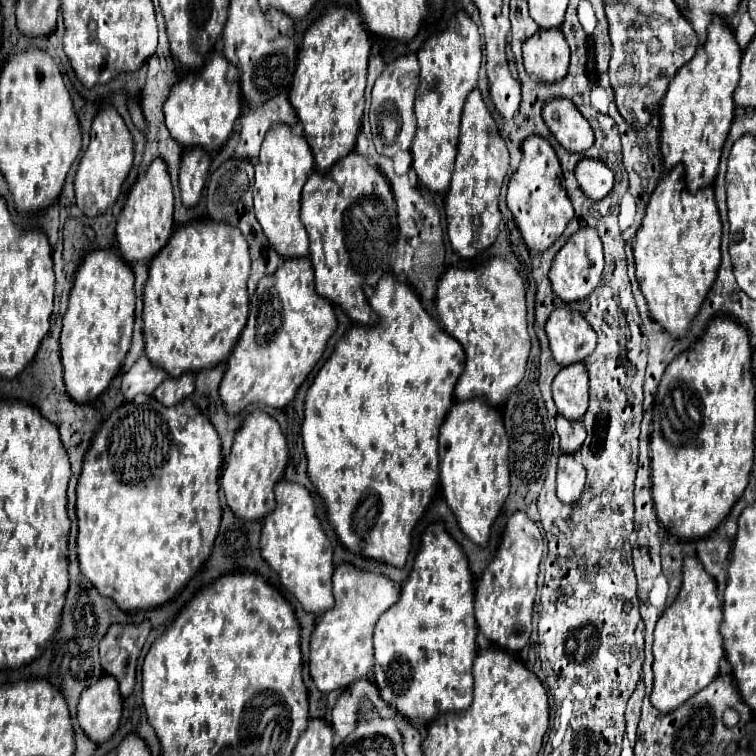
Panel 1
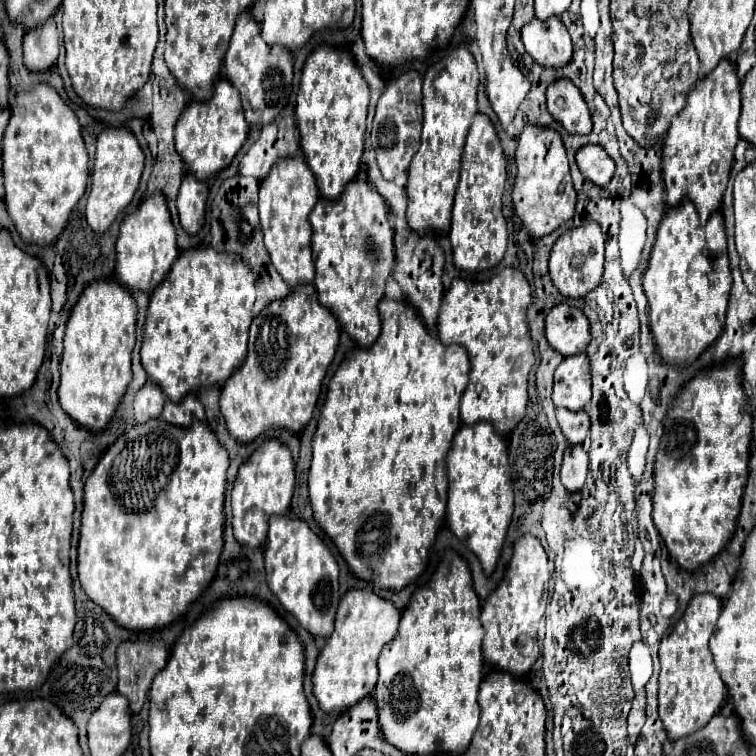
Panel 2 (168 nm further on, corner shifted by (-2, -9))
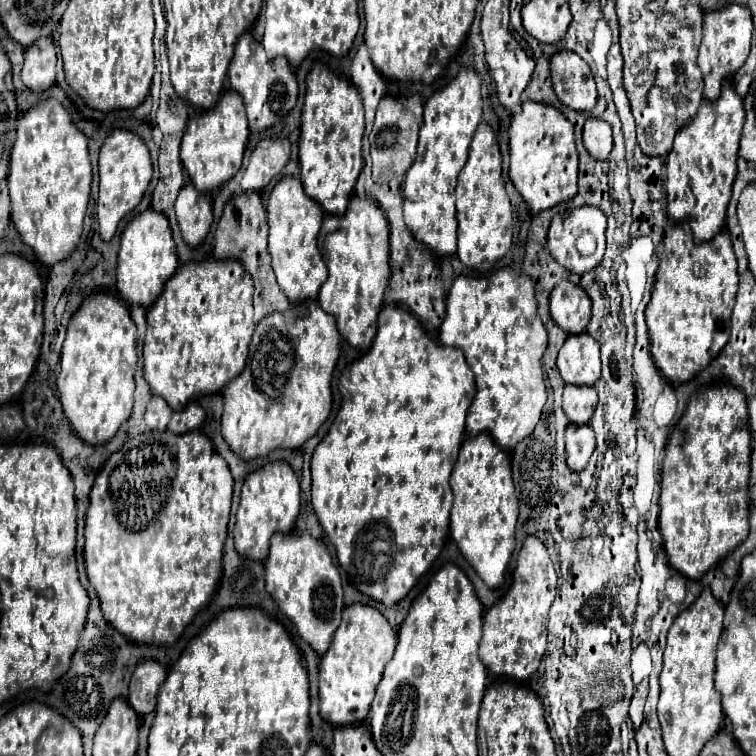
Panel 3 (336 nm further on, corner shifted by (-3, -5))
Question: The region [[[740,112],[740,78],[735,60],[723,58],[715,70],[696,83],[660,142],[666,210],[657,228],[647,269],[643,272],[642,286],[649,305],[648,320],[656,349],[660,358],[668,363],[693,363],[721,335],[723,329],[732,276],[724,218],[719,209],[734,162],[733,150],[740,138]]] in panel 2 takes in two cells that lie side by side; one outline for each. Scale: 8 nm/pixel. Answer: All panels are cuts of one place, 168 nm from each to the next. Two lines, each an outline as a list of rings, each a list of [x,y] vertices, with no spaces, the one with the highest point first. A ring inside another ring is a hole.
[[[723,58],[715,70],[700,78],[694,90],[691,90],[684,107],[672,118],[667,133],[661,139],[662,175],[666,189],[666,205],[678,205],[688,199],[695,206],[701,223],[706,223],[713,212],[720,209],[727,188],[731,166],[734,162],[734,148],[740,138],[738,123],[741,112],[740,78],[737,75],[735,60]]]
[[[688,199],[678,205],[666,205],[657,228],[647,269],[643,272],[643,290],[649,305],[649,324],[660,358],[668,363],[691,364],[721,335],[731,291],[732,276],[724,218],[713,212],[706,223],[699,221],[695,206]]]

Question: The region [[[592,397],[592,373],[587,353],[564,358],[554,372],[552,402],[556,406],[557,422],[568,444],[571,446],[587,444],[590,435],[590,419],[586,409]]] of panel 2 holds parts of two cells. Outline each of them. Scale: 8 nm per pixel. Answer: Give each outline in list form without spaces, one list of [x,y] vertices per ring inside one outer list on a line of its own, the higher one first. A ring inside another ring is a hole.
[[[587,353],[564,358],[554,372],[552,402],[571,413],[586,411],[592,397],[592,373]]]
[[[556,407],[556,416],[569,445],[587,444],[590,435],[590,419],[586,411],[571,413],[567,409]]]

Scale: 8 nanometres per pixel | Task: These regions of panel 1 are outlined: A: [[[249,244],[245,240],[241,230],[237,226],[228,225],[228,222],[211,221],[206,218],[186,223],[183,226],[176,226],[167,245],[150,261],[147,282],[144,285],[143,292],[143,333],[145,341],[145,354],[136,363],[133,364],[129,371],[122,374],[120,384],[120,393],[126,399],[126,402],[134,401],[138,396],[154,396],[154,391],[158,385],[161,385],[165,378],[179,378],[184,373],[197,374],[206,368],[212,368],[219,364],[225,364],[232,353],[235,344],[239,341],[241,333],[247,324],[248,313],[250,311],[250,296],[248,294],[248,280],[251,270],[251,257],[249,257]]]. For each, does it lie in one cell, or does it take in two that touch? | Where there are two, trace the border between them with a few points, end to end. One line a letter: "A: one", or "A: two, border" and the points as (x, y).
A: two, border (144, 355), (153, 364), (160, 366), (168, 377)

